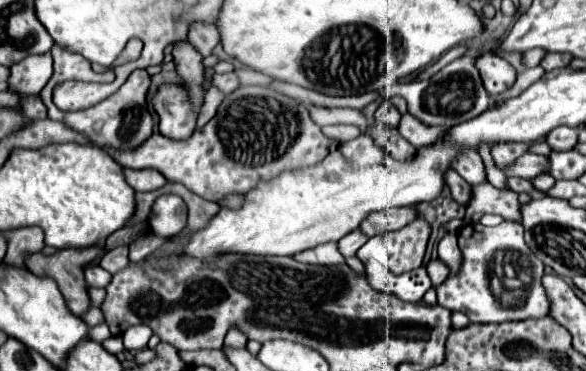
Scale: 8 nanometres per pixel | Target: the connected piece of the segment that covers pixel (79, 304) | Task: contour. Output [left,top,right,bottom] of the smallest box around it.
[27,247,107,317]

